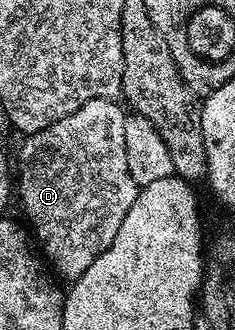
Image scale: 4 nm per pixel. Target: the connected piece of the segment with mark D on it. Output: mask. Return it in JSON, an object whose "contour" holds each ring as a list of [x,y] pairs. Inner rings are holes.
{"contour":[[[97,98],[96,100],[88,100],[88,104],[84,104],[80,108],[76,108],[76,112],[72,112],[68,116],[64,116],[64,120],[56,120],[56,124],[52,124],[51,126],[49,126],[48,128],[44,128],[40,132],[36,132],[35,134],[23,137],[21,139],[22,147],[20,147],[18,150],[18,174],[16,170],[16,198],[17,201],[18,198],[20,201],[22,201],[22,210],[24,213],[26,213],[27,218],[25,218],[25,221],[28,223],[28,226],[28,221],[30,221],[31,227],[29,226],[29,229],[32,231],[32,234],[32,229],[34,229],[34,234],[36,237],[38,237],[39,244],[42,245],[43,251],[41,250],[41,253],[44,255],[44,258],[44,253],[46,253],[47,259],[45,258],[45,261],[48,263],[48,266],[48,261],[50,261],[51,267],[49,266],[49,269],[53,271],[55,275],[57,275],[56,273],[58,273],[59,276],[62,277],[64,281],[66,281],[66,284],[73,284],[73,282],[75,282],[77,278],[79,278],[80,276],[84,276],[84,272],[88,272],[89,266],[91,266],[92,263],[95,262],[96,256],[100,256],[101,254],[103,254],[103,252],[106,251],[107,248],[112,244],[112,240],[116,240],[116,232],[120,232],[120,224],[122,221],[124,221],[124,216],[128,216],[128,208],[132,208],[132,200],[136,200],[136,196],[138,195],[138,191],[140,189],[139,186],[137,186],[137,184],[135,184],[135,182],[132,180],[132,176],[128,172],[128,152],[124,148],[124,124],[126,123],[128,114],[127,111],[123,109],[121,105],[119,105],[120,107],[118,107],[118,104],[119,103],[117,101],[111,100],[109,98]]]}

